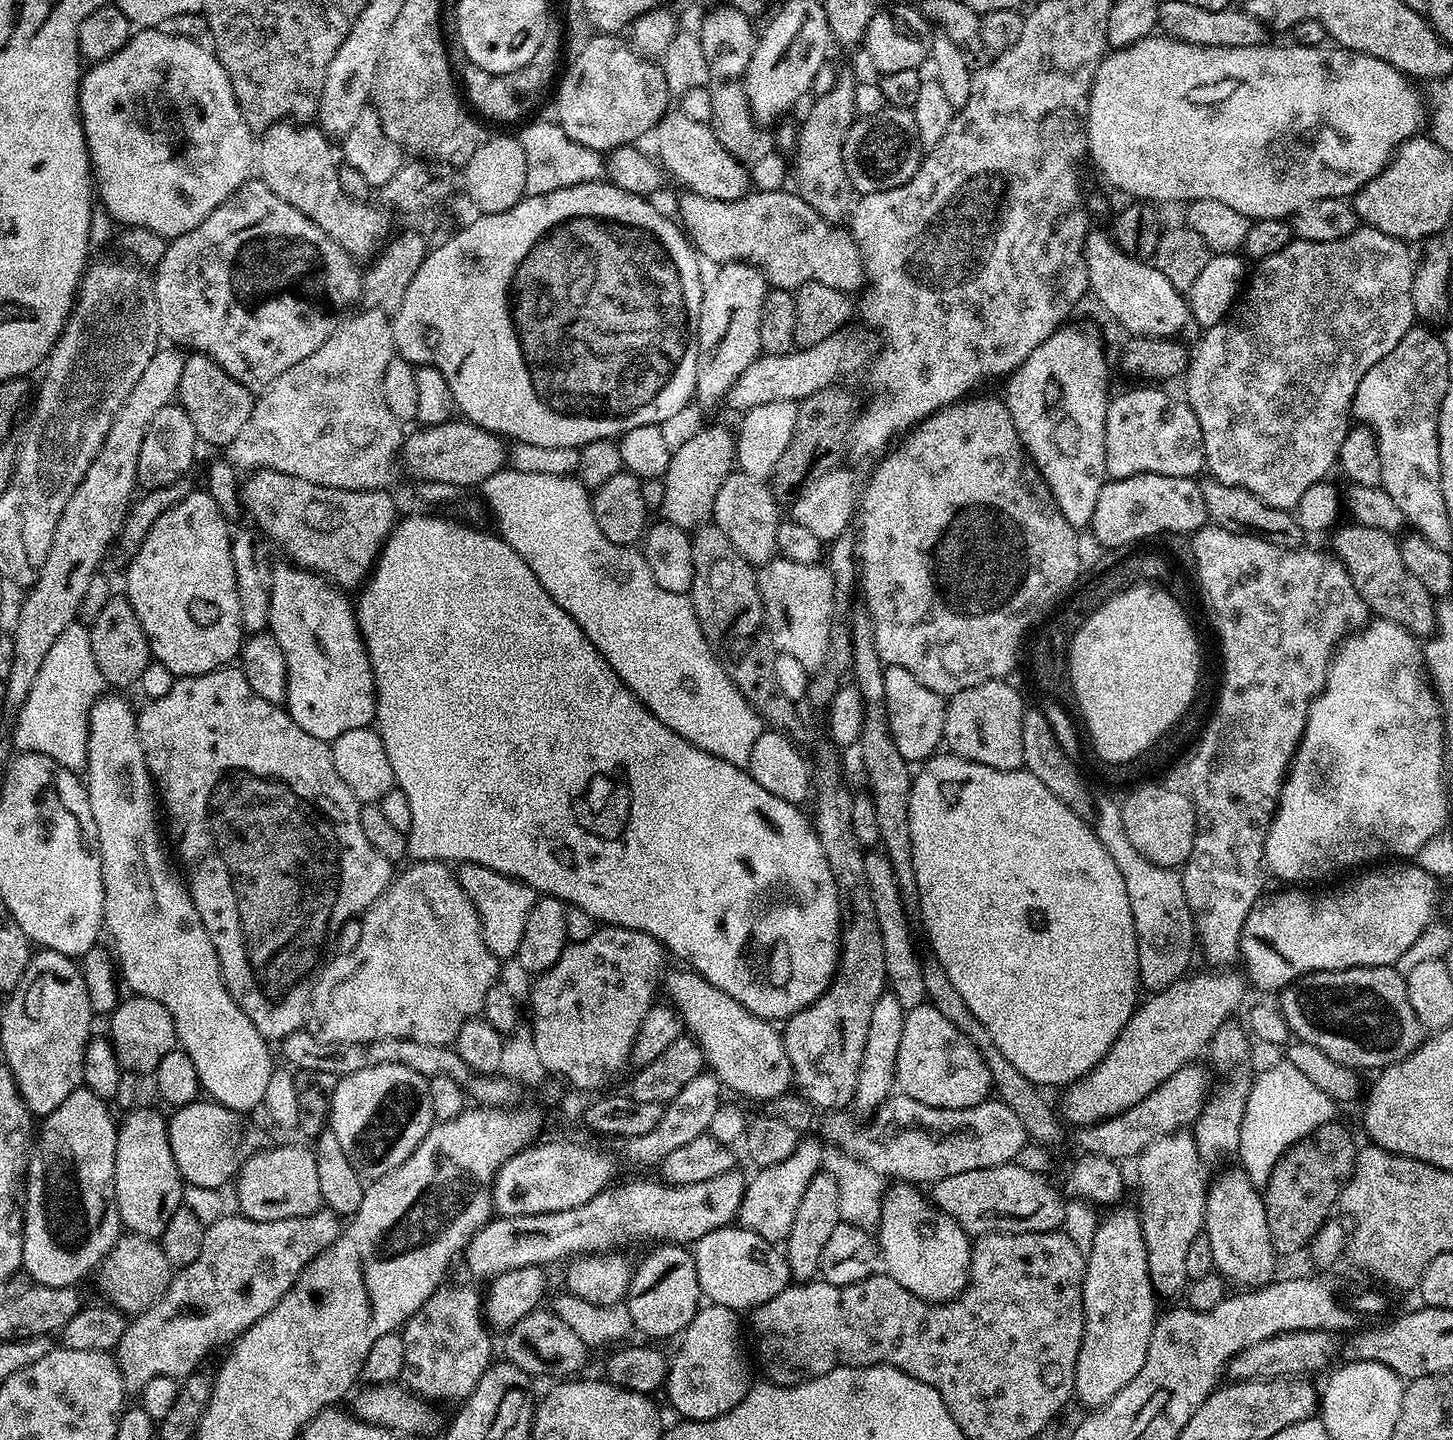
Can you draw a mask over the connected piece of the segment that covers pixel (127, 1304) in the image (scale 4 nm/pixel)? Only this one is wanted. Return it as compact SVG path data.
M135 1234L121 1235L109 1252L105 1253L103 1268L107 1303L125 1314L139 1314L152 1307L158 1299L158 1290L163 1289L170 1279L170 1263L159 1243L147 1236Z

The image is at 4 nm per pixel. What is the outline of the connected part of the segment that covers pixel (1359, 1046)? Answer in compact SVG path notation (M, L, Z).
M1379 964L1377 968L1343 968L1340 972L1313 972L1310 980L1320 984L1312 988L1296 1005L1296 996L1292 990L1285 991L1278 1007L1283 1012L1291 1035L1297 1041L1318 1046L1322 1054L1334 1058L1334 1062L1342 1062L1348 1068L1365 1070L1376 1068L1383 1070L1389 1064L1397 1064L1405 1060L1414 1049L1419 1048L1426 1039L1424 1024L1414 1014L1414 1006L1410 1006L1410 994L1405 973L1387 964Z

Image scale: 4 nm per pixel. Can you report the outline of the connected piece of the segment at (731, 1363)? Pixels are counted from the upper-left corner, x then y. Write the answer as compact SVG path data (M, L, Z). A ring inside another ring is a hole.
M709 1303L708 1308L701 1307L696 1317L679 1337L680 1349L670 1360L666 1393L672 1399L672 1404L686 1420L709 1420L729 1411L742 1400L750 1387L748 1380L748 1364L744 1361L744 1352L740 1349L740 1320L735 1311L726 1306Z

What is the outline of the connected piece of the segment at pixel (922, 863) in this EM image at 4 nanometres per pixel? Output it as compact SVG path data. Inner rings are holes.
M955 754L940 755L933 755L923 761L921 768L924 769L915 773L908 803L912 861L920 895L918 913L924 919L924 928L932 943L931 955L940 963L950 982L954 982L954 990L962 994L962 1002L966 1002L974 1018L986 1026L990 1038L1006 1062L1018 1070L1018 1074L1037 1086L1071 1083L1107 1054L1138 1004L1136 988L1140 979L1140 955L1136 949L1134 918L1130 910L1130 898L1126 894L1126 882L1122 882L1122 870L1118 870L1114 858L1110 858L1106 846L1102 846L1095 831L1089 825L1088 828L1084 825L1084 818L1063 804L1050 790L1046 790L1046 786L1042 786L1042 782L1038 782L1032 772L1007 772L973 760L964 760Z

